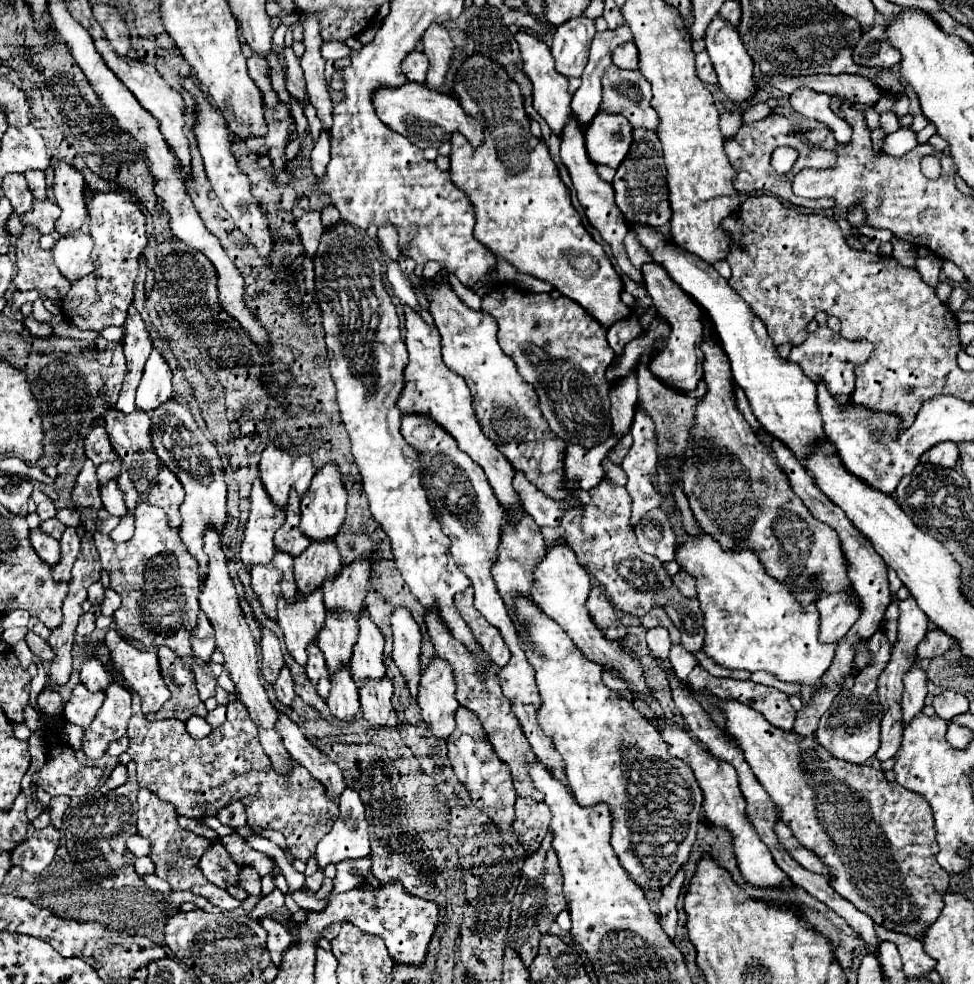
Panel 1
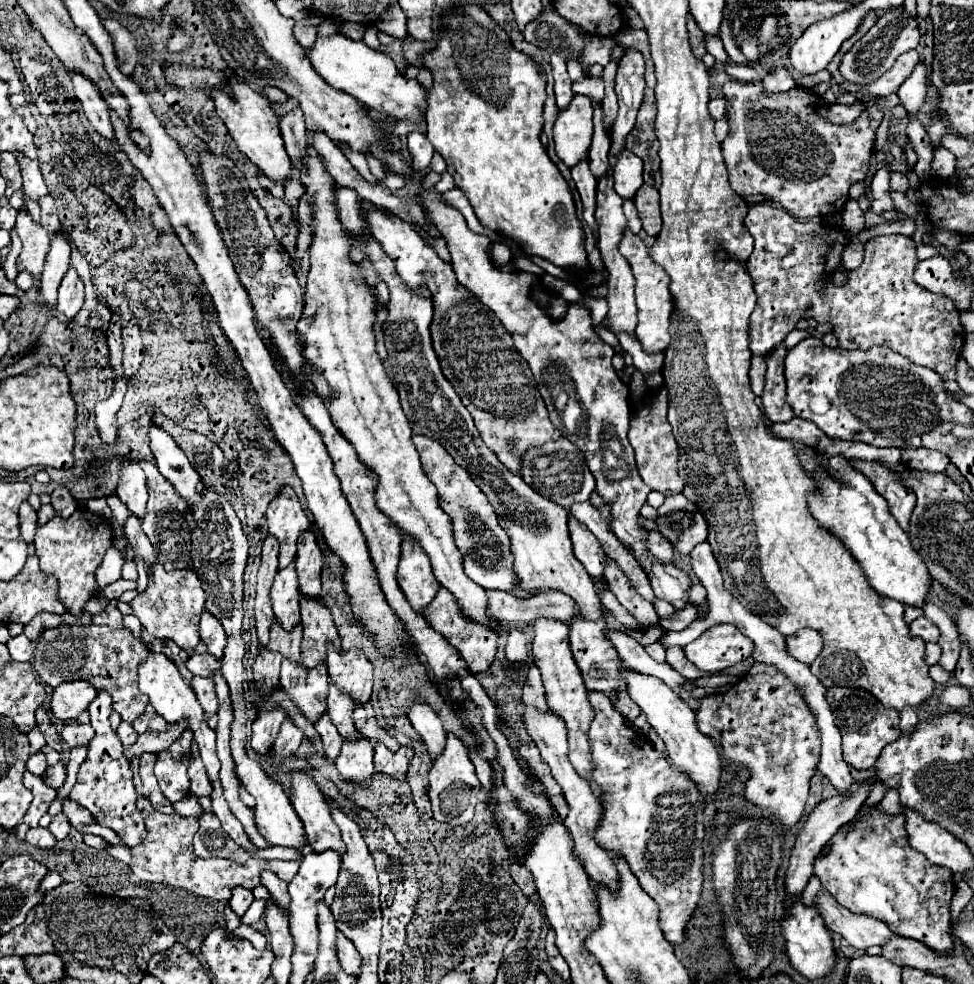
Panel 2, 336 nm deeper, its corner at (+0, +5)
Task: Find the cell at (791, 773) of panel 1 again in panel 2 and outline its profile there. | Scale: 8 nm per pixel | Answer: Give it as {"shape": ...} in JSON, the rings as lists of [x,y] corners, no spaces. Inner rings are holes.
{"shape":[[[868,806],[856,822],[838,828],[838,834],[834,834],[822,850],[826,850],[826,854],[818,854],[814,874],[844,908],[854,914],[878,918],[886,922],[894,934],[920,940],[942,954],[952,950],[952,872],[932,864],[922,852],[910,846],[904,812],[886,814],[878,806]]]}

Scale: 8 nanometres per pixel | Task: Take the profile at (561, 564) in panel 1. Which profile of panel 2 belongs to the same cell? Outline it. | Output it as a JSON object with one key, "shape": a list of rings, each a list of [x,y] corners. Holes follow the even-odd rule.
{"shape":[[[624,670],[622,678],[628,684],[628,694],[630,698],[638,704],[638,708],[646,714],[648,724],[662,736],[666,742],[666,754],[672,760],[676,770],[686,772],[692,782],[698,784],[702,796],[714,794],[718,788],[718,778],[720,778],[720,756],[716,752],[716,746],[708,736],[698,732],[696,720],[694,720],[694,710],[662,680],[646,674],[638,674],[634,670]]]}

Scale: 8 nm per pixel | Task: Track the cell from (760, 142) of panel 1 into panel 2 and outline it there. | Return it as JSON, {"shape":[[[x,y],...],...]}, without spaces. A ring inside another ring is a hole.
{"shape":[[[728,80],[722,92],[728,100],[726,118],[730,124],[730,132],[722,142],[722,156],[734,192],[744,198],[766,196],[796,218],[840,214],[848,202],[850,184],[868,177],[882,110],[868,106],[854,122],[834,126],[824,118],[826,100],[802,88],[762,94],[760,82]]]}

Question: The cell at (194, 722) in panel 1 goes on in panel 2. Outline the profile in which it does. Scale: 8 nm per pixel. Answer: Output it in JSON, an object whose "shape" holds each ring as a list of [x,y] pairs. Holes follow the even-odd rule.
{"shape":[[[188,728],[182,732],[182,736],[170,748],[166,748],[158,754],[154,774],[158,778],[162,794],[170,802],[178,802],[190,792],[190,782],[188,782],[186,770],[190,766],[192,740],[194,740],[194,732]]]}

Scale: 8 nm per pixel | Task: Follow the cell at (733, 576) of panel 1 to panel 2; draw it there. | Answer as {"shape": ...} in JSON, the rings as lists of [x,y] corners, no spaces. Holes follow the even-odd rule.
{"shape":[[[718,624],[684,646],[684,652],[696,668],[714,674],[750,658],[754,642],[750,642],[750,638],[746,638],[736,626]]]}

